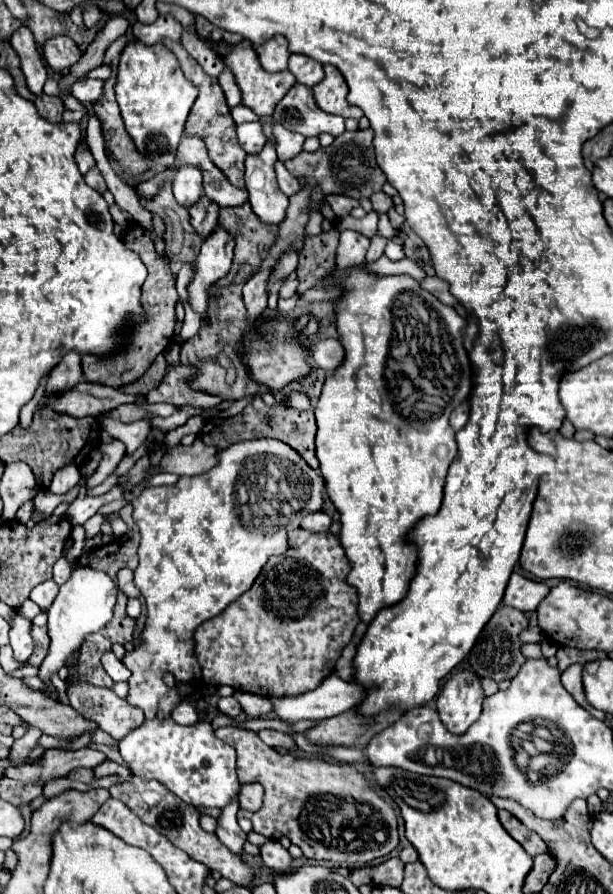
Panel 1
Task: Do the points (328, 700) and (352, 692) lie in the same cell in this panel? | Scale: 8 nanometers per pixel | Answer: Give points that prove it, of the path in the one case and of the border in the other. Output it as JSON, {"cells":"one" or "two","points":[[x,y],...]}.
{"cells":"one","points":[[329,701]]}

